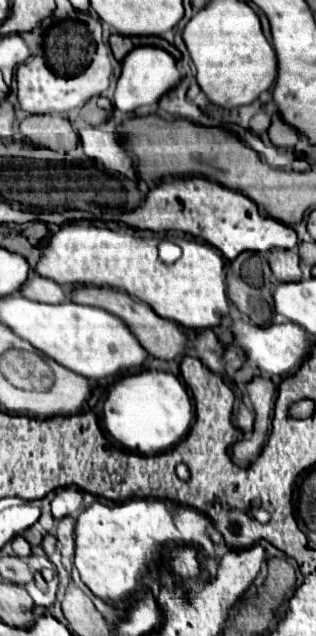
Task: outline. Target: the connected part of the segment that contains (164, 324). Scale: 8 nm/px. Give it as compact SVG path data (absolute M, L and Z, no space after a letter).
M76 285L76 289L70 293L70 299L74 303L82 303L82 305L94 305L94 307L100 307L104 311L110 311L112 315L118 315L118 319L122 319L130 331L134 333L134 337L138 337L138 341L142 343L142 347L158 357L158 359L174 359L176 355L180 355L184 351L184 343L186 343L186 337L182 335L180 327L170 321L170 319L164 319L160 315L154 313L154 309L146 303L140 303L140 301L134 301L130 295L118 291L118 289L110 289L110 287L94 287L94 285Z

